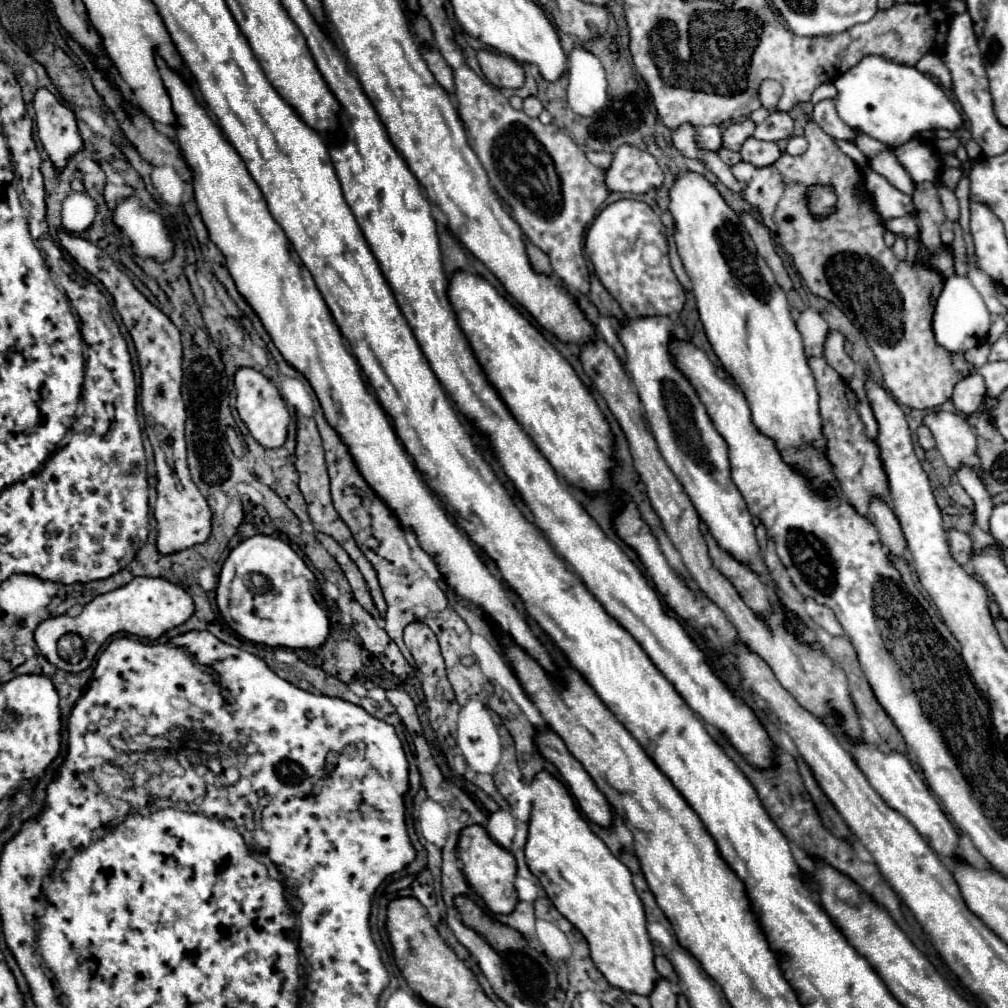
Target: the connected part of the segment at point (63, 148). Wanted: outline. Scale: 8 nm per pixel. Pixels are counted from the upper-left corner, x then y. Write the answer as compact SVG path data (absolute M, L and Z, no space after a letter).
M38 90L34 96L38 136L52 158L54 166L62 170L66 160L82 148L82 138L76 128L76 118L70 108L60 104L48 90Z

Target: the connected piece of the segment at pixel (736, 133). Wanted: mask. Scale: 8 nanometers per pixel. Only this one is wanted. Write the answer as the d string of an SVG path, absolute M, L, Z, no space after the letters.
M742 120L742 122L734 122L730 124L726 130L724 130L724 148L730 148L730 150L740 150L740 146L744 144L744 140L748 136L752 136L752 130L754 130L754 122L752 120Z

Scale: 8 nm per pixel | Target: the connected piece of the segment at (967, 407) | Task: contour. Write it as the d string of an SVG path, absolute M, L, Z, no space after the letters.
M972 374L972 376L966 376L964 380L960 380L956 384L954 394L952 394L952 402L954 402L956 410L970 416L970 414L976 412L976 408L982 402L984 394L986 394L986 386L984 386L982 376Z

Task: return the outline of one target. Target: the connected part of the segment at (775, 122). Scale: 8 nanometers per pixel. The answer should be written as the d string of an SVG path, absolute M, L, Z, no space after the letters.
M772 112L762 124L756 126L754 138L778 142L792 136L792 118L786 112Z

